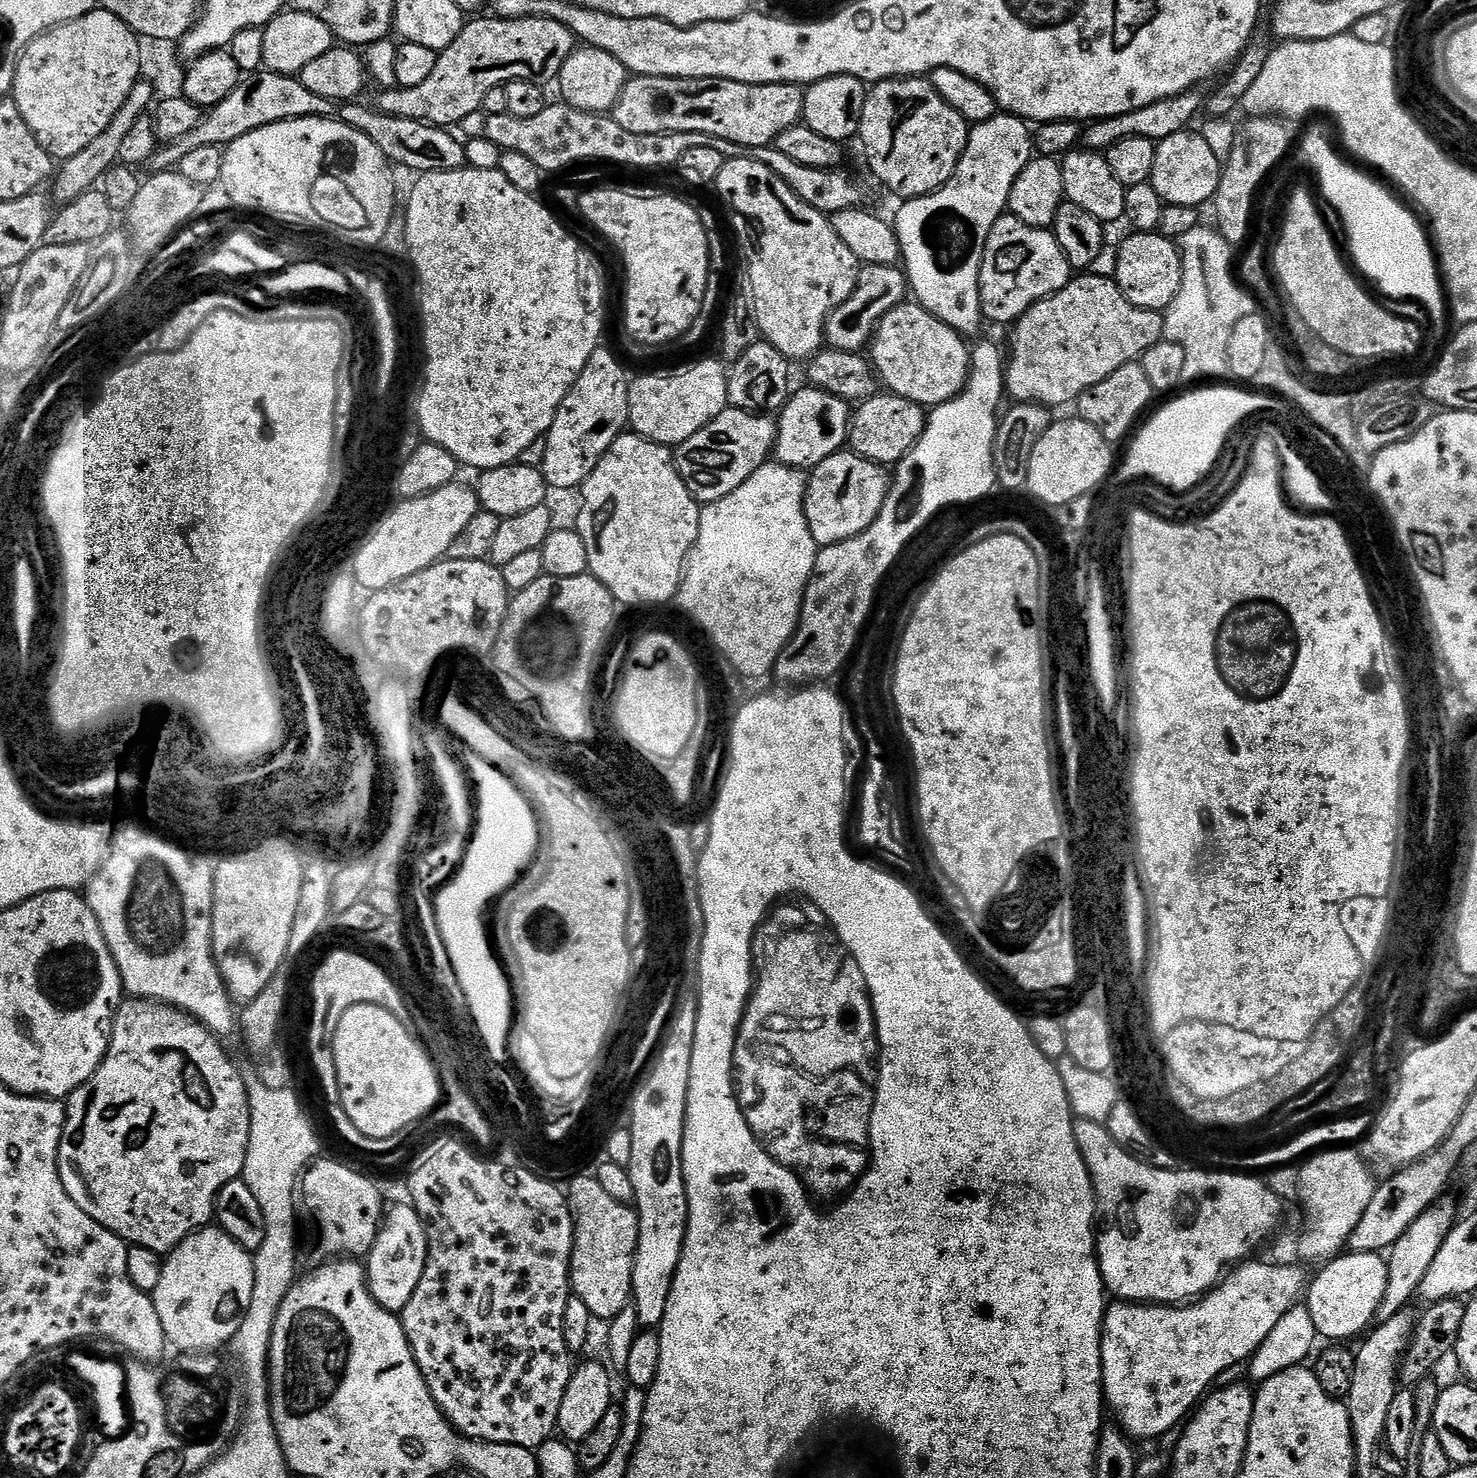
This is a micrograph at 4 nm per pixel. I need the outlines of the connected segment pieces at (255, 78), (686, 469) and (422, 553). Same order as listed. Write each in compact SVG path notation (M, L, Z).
M261 70L243 77L240 84L230 96L201 115L198 126L190 130L174 144L157 147L156 153L148 159L147 167L155 172L170 172L179 169L182 158L190 154L190 150L198 150L201 146L225 147L236 141L242 134L274 122L293 120L298 117L327 116L333 117L337 105L328 99L318 97L302 86L297 77L280 75L277 72Z
M729 406L693 437L677 445L673 453L676 469L696 502L703 506L720 501L767 463L775 451L776 426L773 417Z
M460 482L447 484L442 490L414 500L401 499L399 503L393 512L385 511L371 525L372 533L361 542L356 552L351 571L357 585L361 589L368 588L369 593L394 586L404 578L418 574L418 570L426 570L431 564L445 559L450 546L454 546L454 538L458 538L458 534L466 530L470 518L481 511L475 491L471 487L463 488Z

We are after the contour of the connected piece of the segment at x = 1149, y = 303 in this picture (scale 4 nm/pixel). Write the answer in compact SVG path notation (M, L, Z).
M1133 231L1117 247L1117 270L1114 277L1122 294L1134 306L1163 313L1174 302L1182 282L1182 262L1179 247L1160 235L1159 231Z

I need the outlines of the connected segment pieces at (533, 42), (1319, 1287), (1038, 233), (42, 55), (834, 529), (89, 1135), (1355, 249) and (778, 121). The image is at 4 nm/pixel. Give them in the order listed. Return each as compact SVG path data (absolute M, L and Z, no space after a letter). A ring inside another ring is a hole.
M531 16L525 20L474 19L478 18L469 19L464 29L458 34L458 38L454 38L454 42L450 42L450 46L446 46L444 51L437 55L434 71L431 72L430 78L426 78L426 82L409 88L395 86L381 91L381 96L374 102L375 107L385 116L408 118L437 126L459 126L470 114L483 109L484 99L486 94L490 94L490 90L503 88L504 85L515 80L555 81L559 77L566 58L570 58L570 54L578 47L576 36L553 20L543 20L537 16Z
M1349 1251L1347 1254L1341 1254L1327 1261L1320 1270L1321 1272L1313 1280L1311 1277L1306 1288L1306 1307L1310 1310L1310 1318L1314 1318L1317 1333L1323 1339L1325 1336L1330 1340L1328 1342L1348 1342L1344 1340L1350 1339L1351 1336L1358 1335L1357 1337L1359 1337L1373 1323L1375 1311L1378 1310L1383 1294L1386 1293L1387 1266L1385 1257L1378 1252Z
M1011 214L1002 215L998 222L994 222L986 238L980 267L980 310L983 319L1011 325L1039 300L1065 288L1073 276L1074 269L1053 231L1030 226Z
M97 7L95 12L44 32L24 48L10 96L34 138L57 161L85 150L122 109L142 76L141 45L126 22Z
M851 450L835 452L811 469L804 489L804 513L818 546L840 544L862 534L878 518L888 497L890 476L881 465Z
M125 999L116 1009L116 1019L112 1021L112 1039L108 1042L108 1052L104 1055L104 1061L85 1084L78 1086L72 1091L72 1095L67 1097L68 1121L64 1124L58 1154L62 1186L76 1205L86 1210L90 1218L94 1218L94 1222L122 1237L129 1245L161 1254L174 1251L191 1232L198 1232L213 1223L217 1196L227 1183L241 1179L246 1162L247 1143L250 1142L250 1102L247 1100L246 1086L240 1077L237 1062L232 1061L224 1053L224 1048L219 1043L223 1044L204 1025L197 1024L195 1020L177 1012L175 1008L147 1000Z
M1363 171L1356 173L1356 188L1344 188L1344 192L1336 192L1336 209L1340 220L1344 223L1344 232L1348 235L1348 248L1356 259L1356 264L1385 292L1396 300L1417 300L1428 311L1434 323L1446 320L1446 296L1442 291L1442 276L1438 271L1438 260L1430 243L1429 233L1425 225L1411 211L1407 212L1386 189L1383 183L1375 184Z
M632 76L626 83L618 102L612 107L611 117L622 130L630 130L635 136L649 136L650 134L666 134L667 132L689 132L690 134L710 134L714 138L722 138L731 144L740 144L743 148L767 148L775 145L778 134L790 130L794 125L801 123L804 118L805 89L798 84L743 84L730 82L722 78L706 78L705 80L683 80L682 78L662 78L661 76Z

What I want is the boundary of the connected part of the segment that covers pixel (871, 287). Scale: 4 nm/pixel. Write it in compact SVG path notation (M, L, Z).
M877 264L861 267L854 294L850 294L850 298L846 298L842 306L838 306L828 315L828 321L824 327L827 347L837 348L843 352L863 353L869 347L872 334L876 330L876 325L880 323L880 319L890 314L890 310L894 310L899 304L905 303L908 291L905 273L899 267Z

